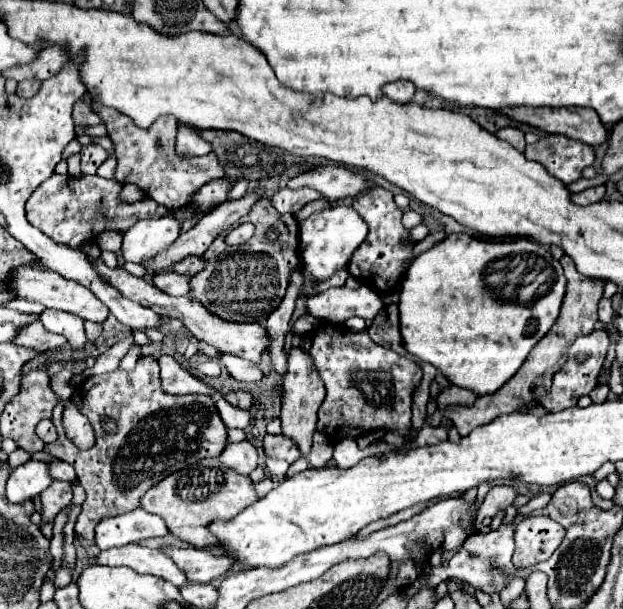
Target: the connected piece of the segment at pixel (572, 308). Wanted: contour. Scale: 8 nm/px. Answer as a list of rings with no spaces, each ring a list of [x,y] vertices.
[[[567,255],[561,257],[561,265],[563,265],[563,271],[567,277],[567,293],[565,293],[565,299],[561,305],[561,313],[559,313],[551,333],[547,333],[547,337],[543,337],[543,341],[539,341],[539,345],[531,351],[531,357],[527,357],[527,365],[523,365],[523,369],[519,369],[519,373],[515,373],[515,377],[511,377],[511,381],[507,381],[507,385],[503,385],[503,389],[499,389],[499,393],[489,393],[487,397],[477,397],[471,407],[449,405],[443,409],[443,415],[453,421],[453,425],[457,427],[461,437],[471,433],[471,429],[475,429],[477,425],[491,423],[495,417],[499,417],[503,413],[513,413],[521,407],[535,407],[537,405],[535,397],[541,397],[549,391],[547,387],[551,385],[551,377],[567,361],[567,351],[569,351],[571,343],[577,337],[591,333],[595,323],[599,321],[597,319],[597,303],[603,297],[603,287],[607,281],[591,281],[591,277],[579,277],[575,263]]]

